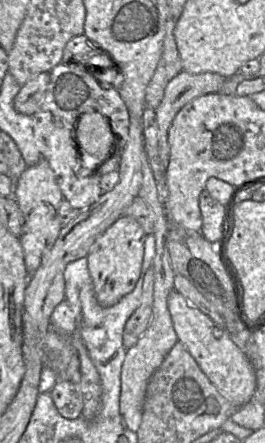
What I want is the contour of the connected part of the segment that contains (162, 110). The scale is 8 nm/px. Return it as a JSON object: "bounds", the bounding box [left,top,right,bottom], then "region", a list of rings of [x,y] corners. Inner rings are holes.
{"bounds":[155,71,226,174],"region":[[[181,71],[166,86],[164,96],[155,109],[158,151],[166,174],[169,162],[168,130],[178,111],[194,98],[218,93],[226,78],[217,73],[191,74]]]}

